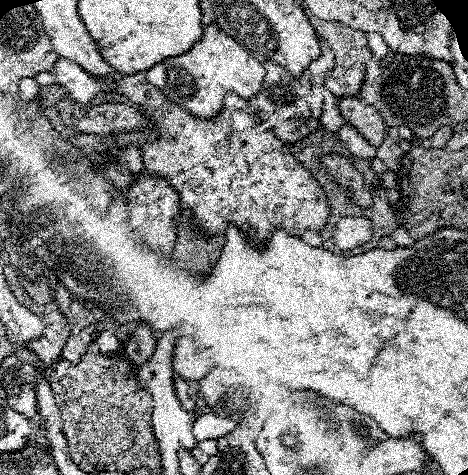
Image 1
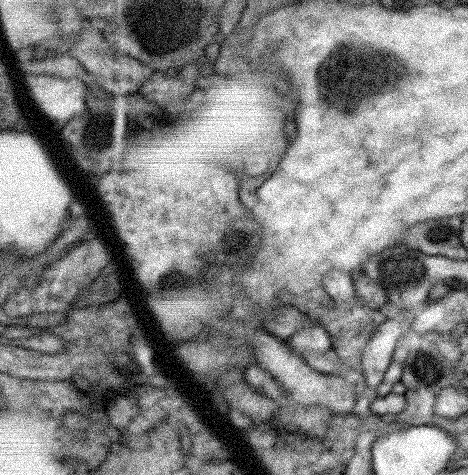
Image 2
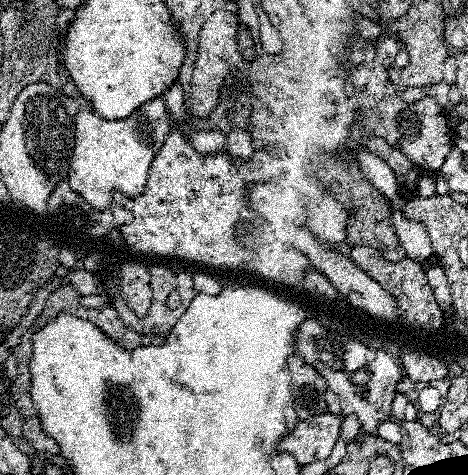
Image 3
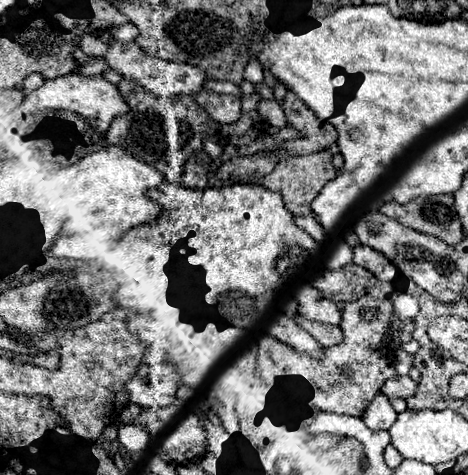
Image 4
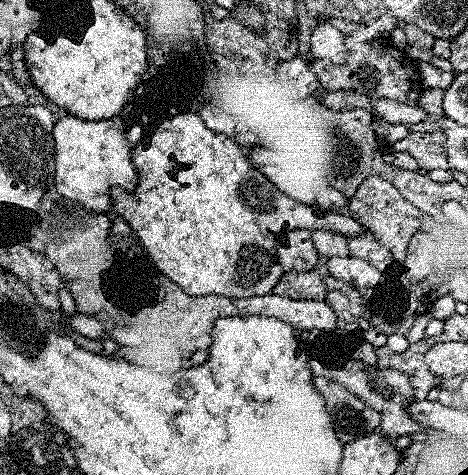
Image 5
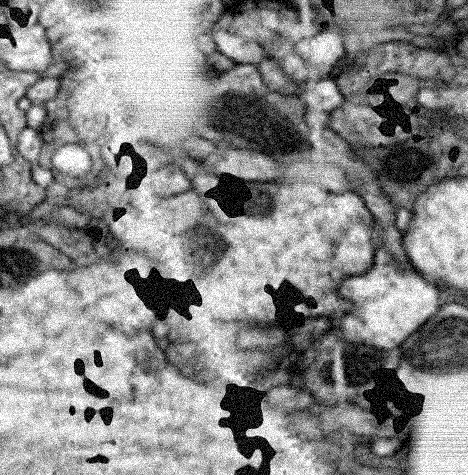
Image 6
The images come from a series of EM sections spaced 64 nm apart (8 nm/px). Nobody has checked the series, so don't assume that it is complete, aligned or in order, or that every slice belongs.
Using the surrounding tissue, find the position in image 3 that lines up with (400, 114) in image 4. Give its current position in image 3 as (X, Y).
(140, 412)

